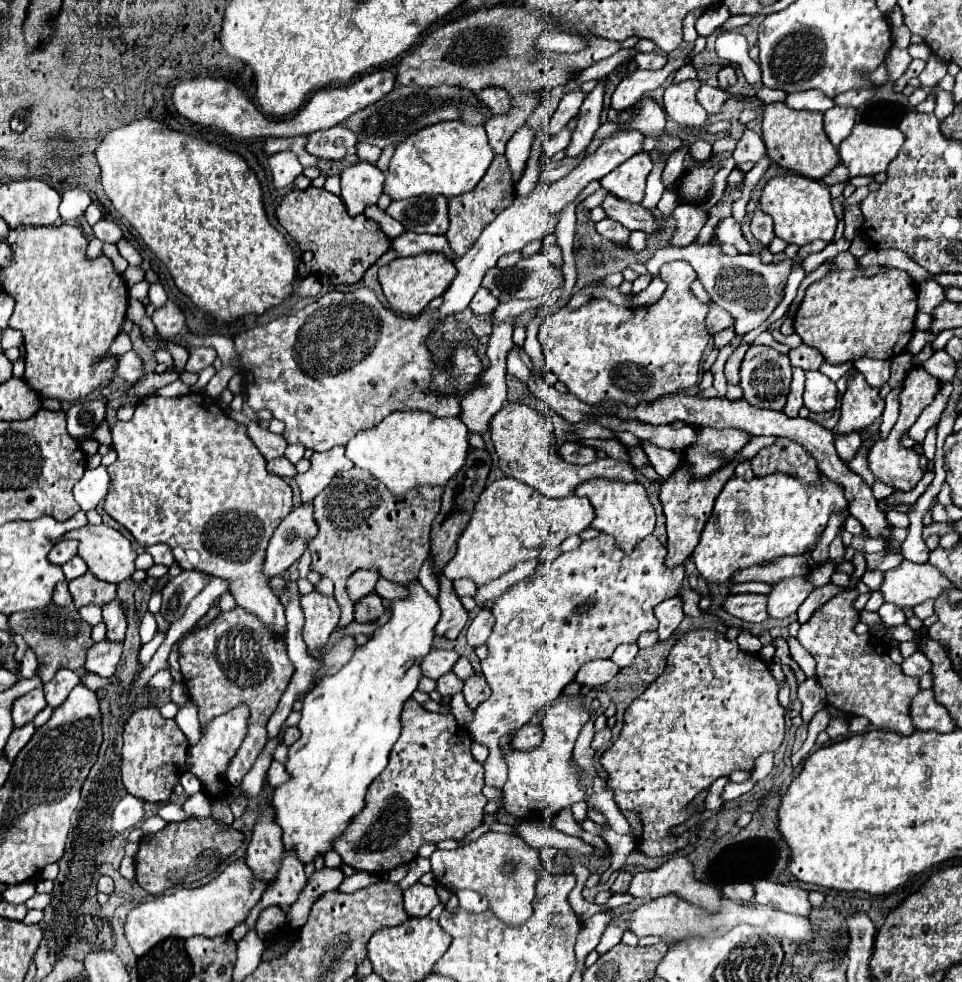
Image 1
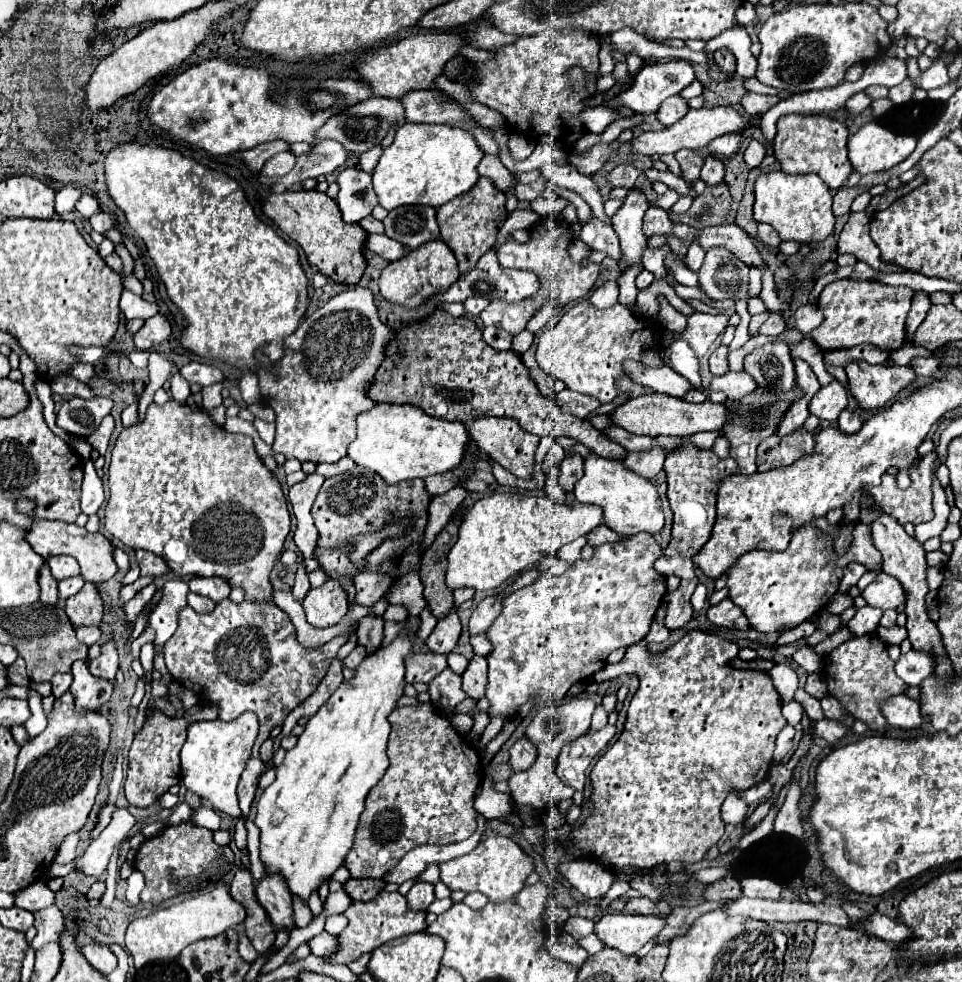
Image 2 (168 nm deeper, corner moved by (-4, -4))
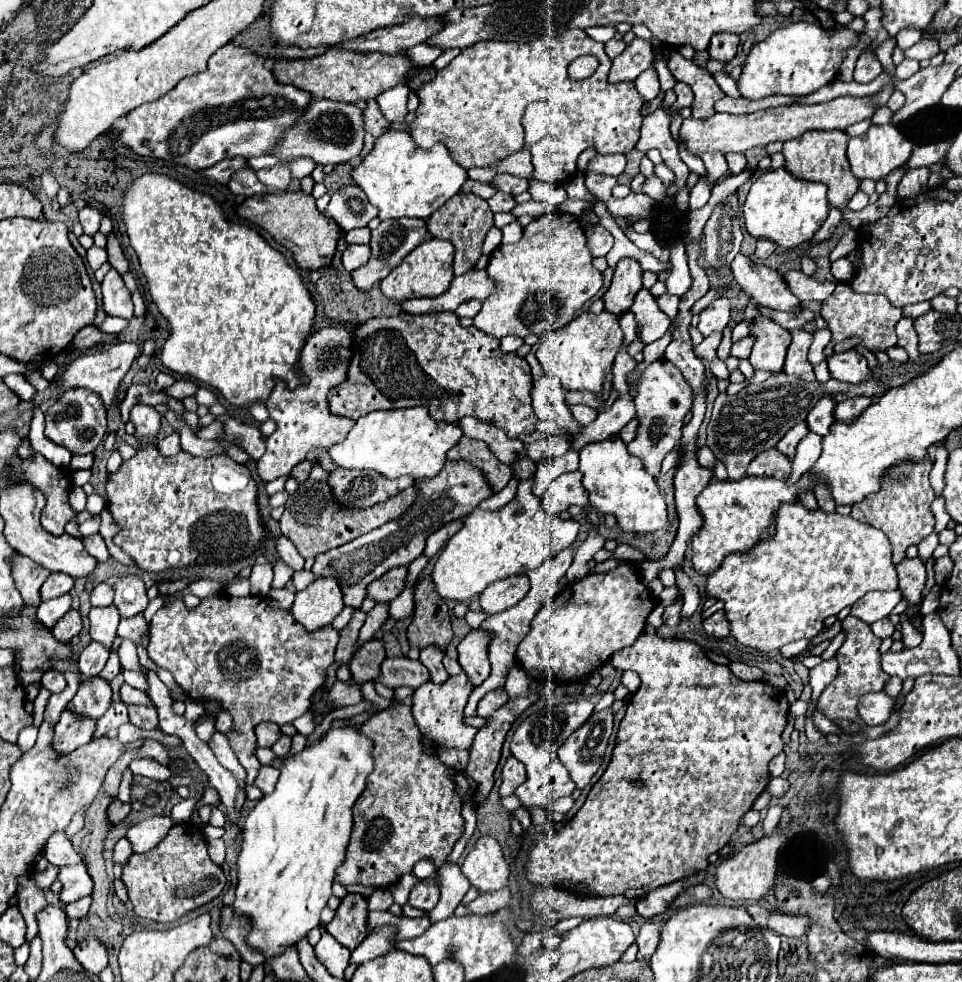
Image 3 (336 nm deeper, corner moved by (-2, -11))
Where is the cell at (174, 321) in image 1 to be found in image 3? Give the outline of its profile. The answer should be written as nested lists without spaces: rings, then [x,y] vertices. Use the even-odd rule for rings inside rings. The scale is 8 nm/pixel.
[[[115,343],[111,345],[107,351],[95,351],[95,353],[89,353],[89,355],[81,355],[77,357],[75,361],[71,361],[61,377],[61,385],[63,389],[69,389],[69,387],[87,387],[95,393],[101,395],[101,399],[105,401],[106,410],[111,405],[111,399],[113,399],[113,393],[117,391],[117,385],[121,383],[121,379],[125,377],[125,373],[129,371],[131,363],[137,359],[141,347],[137,343]]]

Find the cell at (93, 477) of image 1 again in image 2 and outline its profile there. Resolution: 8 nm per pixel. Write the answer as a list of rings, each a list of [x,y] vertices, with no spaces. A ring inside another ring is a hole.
[[[91,460],[85,462],[83,472],[85,472],[85,478],[83,478],[83,492],[81,492],[81,510],[85,514],[95,514],[101,508],[103,500],[105,500],[103,482],[97,476]]]

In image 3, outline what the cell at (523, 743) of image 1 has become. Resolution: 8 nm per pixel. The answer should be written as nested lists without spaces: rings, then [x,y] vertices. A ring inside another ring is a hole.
[[[513,755],[507,759],[505,767],[503,767],[503,773],[501,773],[501,789],[499,789],[499,795],[505,797],[505,795],[513,795],[515,789],[525,781],[525,765],[515,759]]]

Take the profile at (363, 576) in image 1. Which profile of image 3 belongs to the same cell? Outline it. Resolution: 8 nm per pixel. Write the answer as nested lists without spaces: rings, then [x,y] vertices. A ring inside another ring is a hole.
[[[395,567],[381,575],[375,583],[367,587],[367,597],[373,601],[393,601],[405,587],[407,567]]]

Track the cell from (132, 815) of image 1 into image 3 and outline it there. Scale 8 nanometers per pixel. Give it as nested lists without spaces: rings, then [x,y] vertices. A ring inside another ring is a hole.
[[[81,861],[79,865],[73,865],[73,867],[59,867],[57,879],[63,883],[63,891],[59,895],[59,899],[63,903],[77,901],[93,891],[93,879],[87,873],[85,861]]]

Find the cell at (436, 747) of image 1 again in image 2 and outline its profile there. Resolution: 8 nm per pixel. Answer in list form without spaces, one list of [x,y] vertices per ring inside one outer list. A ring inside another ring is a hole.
[[[429,704],[395,708],[389,714],[389,722],[389,768],[367,796],[365,810],[357,826],[355,844],[345,858],[345,868],[351,872],[351,878],[381,878],[415,846],[455,844],[467,840],[477,830],[477,812],[473,808],[473,798],[483,778],[483,768],[479,766],[481,760],[475,746],[469,746],[469,742],[461,738],[457,730]]]

